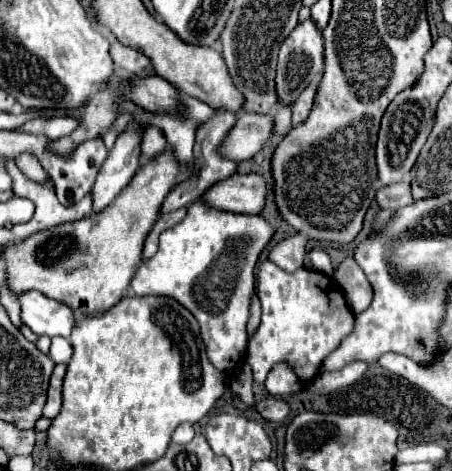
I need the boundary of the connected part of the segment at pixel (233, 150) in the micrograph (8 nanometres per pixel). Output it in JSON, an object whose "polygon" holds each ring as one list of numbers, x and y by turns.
{"polygon":[[241,113,235,123,235,129,231,129,227,145,223,145,223,153,227,153,227,157,235,157,237,161,245,161,257,155,271,137,273,137,271,115]]}

